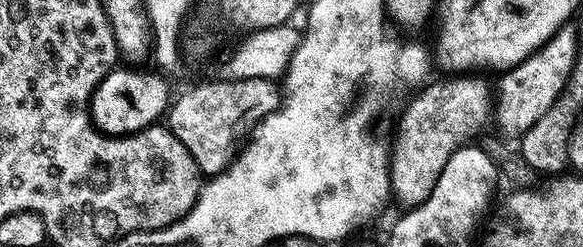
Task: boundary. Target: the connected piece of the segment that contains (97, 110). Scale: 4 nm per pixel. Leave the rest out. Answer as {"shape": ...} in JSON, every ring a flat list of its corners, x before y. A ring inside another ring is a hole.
{"shape":[[114,69,103,77,103,81,93,90,91,100,91,122,104,135,135,135,152,128,157,119,166,114,171,106,169,87,161,75,152,75,145,69]]}

